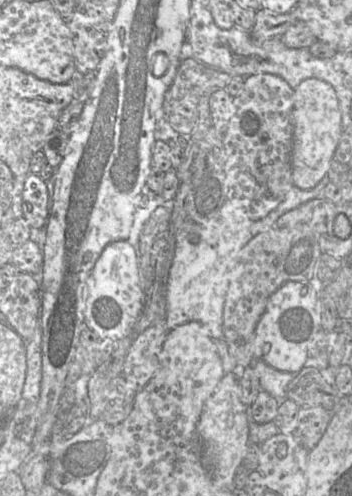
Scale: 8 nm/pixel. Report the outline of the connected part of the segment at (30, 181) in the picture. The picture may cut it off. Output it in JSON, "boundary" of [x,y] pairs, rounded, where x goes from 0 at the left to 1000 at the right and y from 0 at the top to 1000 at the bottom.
{"boundary":[[[85,349],[65,385],[65,438],[85,458],[116,468],[136,442],[136,373],[105,349]]]}

